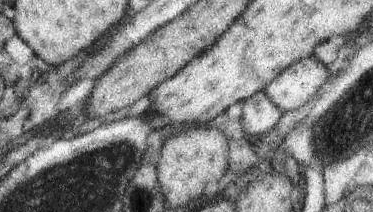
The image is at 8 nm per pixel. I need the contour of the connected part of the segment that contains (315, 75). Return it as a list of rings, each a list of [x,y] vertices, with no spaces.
[[[309,56],[288,65],[262,91],[273,105],[285,112],[311,99],[327,77],[326,65]]]

